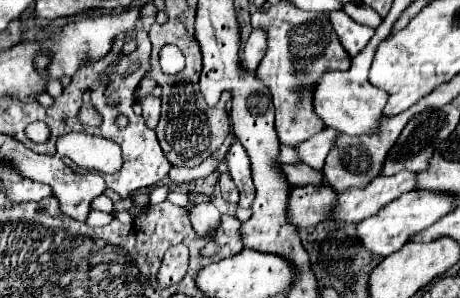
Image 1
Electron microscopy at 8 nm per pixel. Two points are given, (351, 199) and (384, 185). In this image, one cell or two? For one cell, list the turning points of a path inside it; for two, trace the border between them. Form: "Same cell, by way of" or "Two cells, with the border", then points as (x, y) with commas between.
Same cell, by way of (368, 195)

